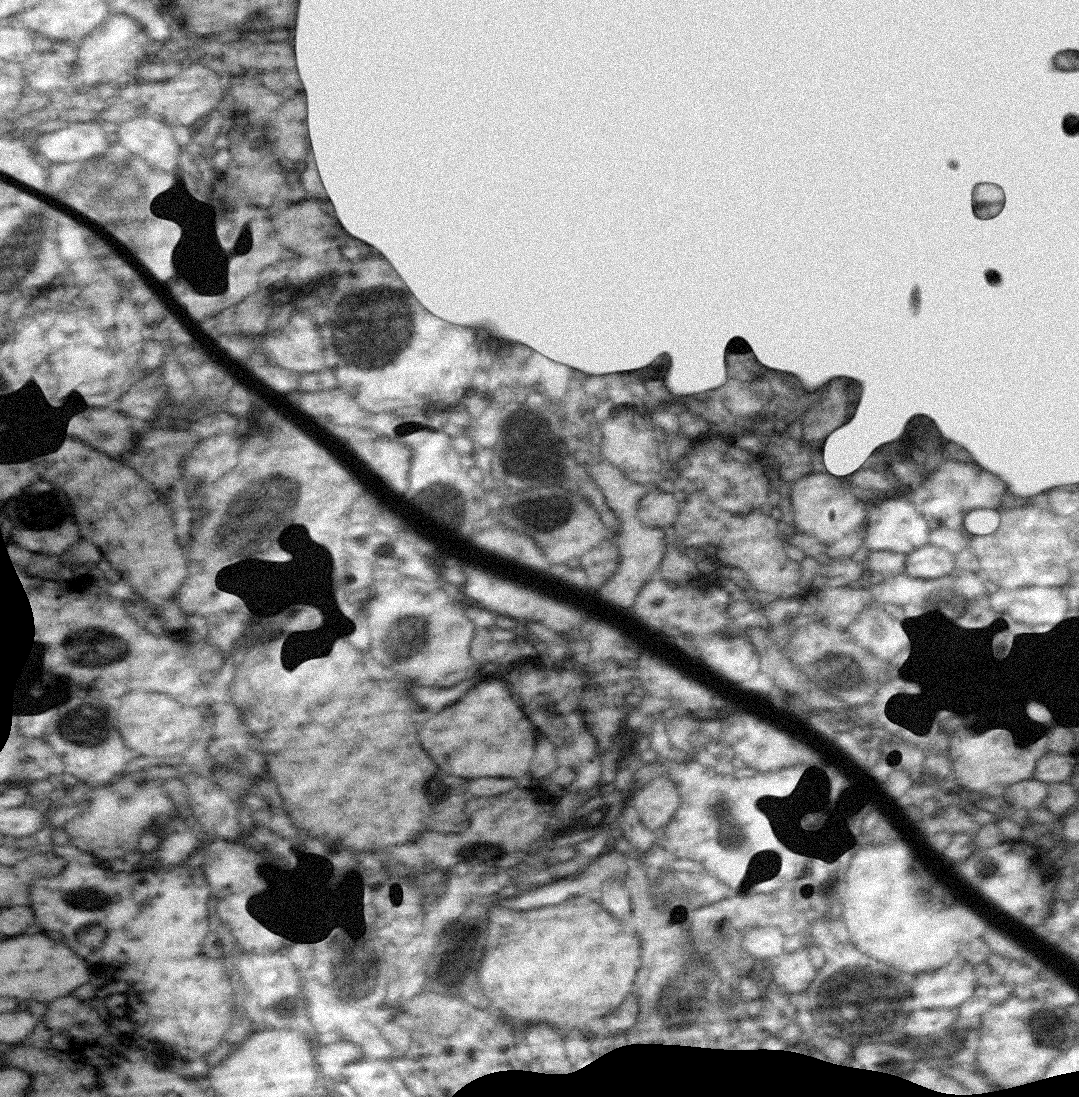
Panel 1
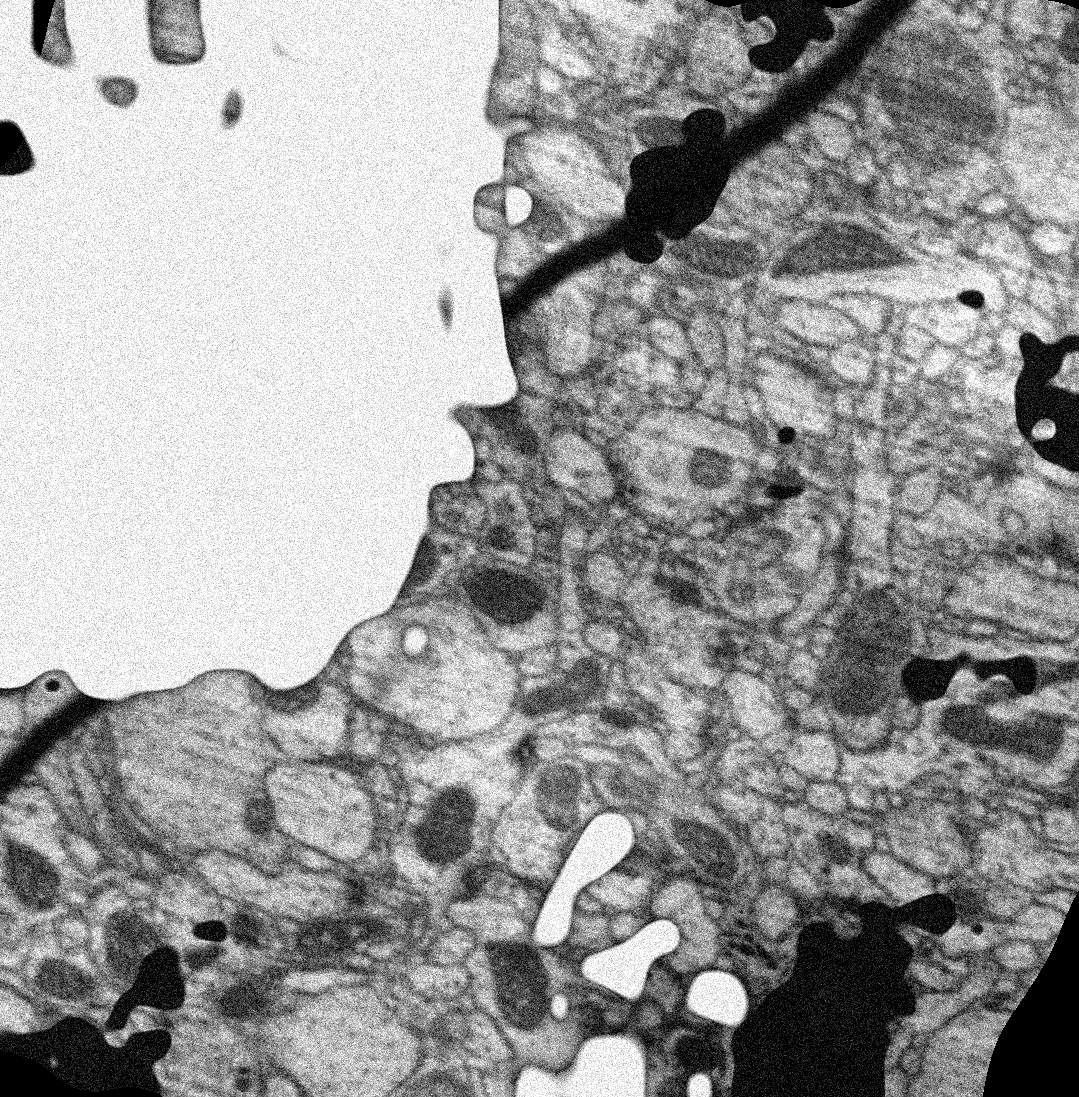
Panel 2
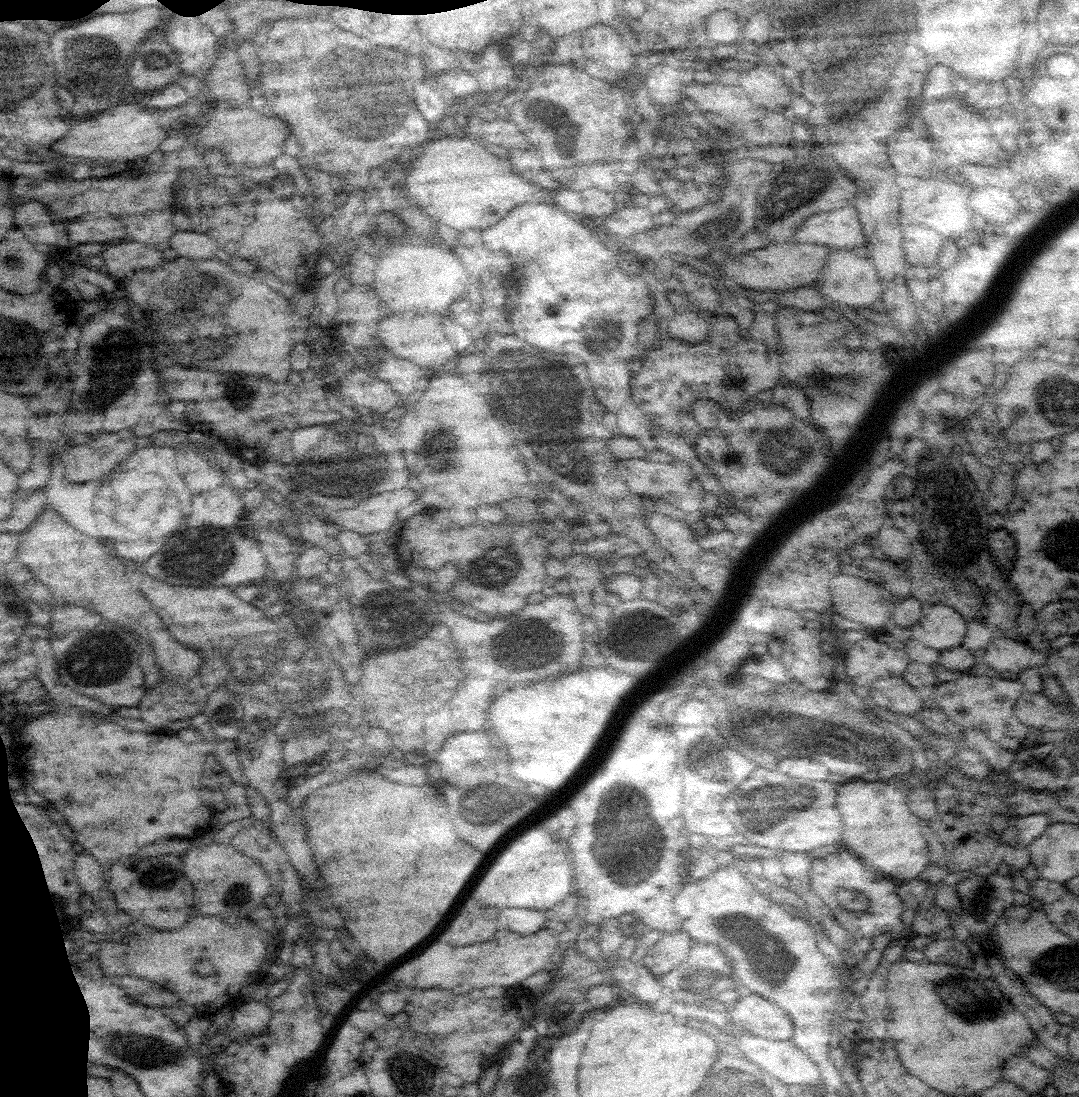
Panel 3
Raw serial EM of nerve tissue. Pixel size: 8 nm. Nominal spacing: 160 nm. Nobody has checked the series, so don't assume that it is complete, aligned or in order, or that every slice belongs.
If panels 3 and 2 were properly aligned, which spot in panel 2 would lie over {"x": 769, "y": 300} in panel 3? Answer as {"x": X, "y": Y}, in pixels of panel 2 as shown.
{"x": 758, "y": 339}

